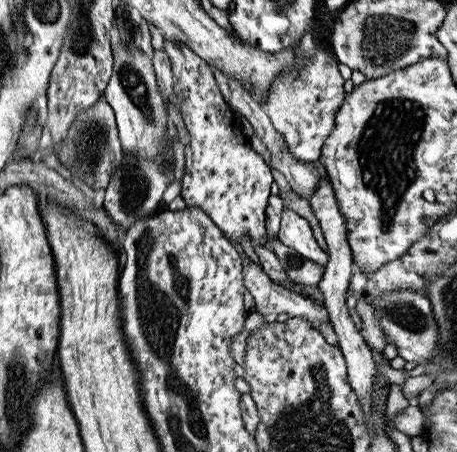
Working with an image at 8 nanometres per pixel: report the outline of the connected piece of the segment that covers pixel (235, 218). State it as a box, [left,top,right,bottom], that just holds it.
[180,95,274,247]

